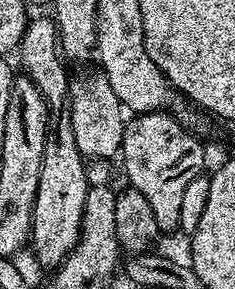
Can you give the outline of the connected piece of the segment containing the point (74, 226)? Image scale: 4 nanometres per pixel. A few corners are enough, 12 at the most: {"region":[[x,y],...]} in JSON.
{"region":[[51,17],[16,49],[46,101],[30,239],[56,270],[82,237],[87,161],[63,109],[68,75]]}

